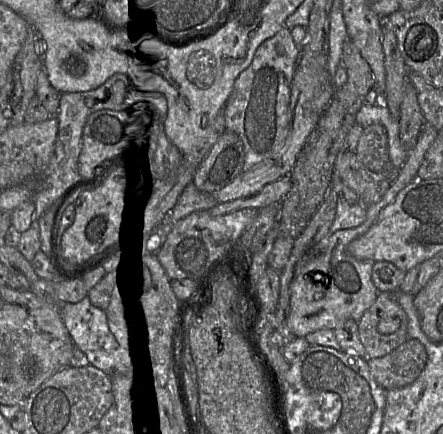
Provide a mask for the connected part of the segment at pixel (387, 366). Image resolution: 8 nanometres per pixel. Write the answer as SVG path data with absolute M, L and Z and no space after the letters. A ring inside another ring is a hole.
M407 339L391 353L367 359L375 381L385 390L398 389L412 384L424 370L427 351L416 339Z

